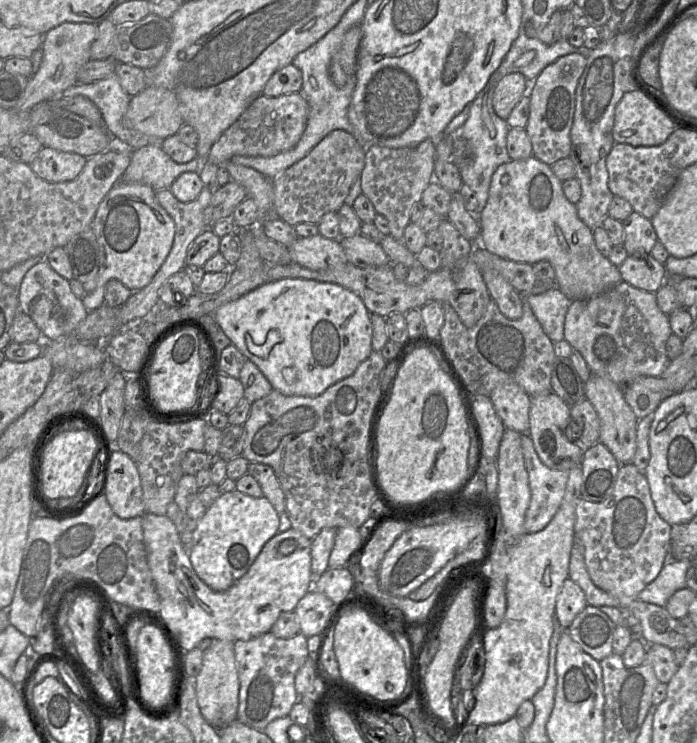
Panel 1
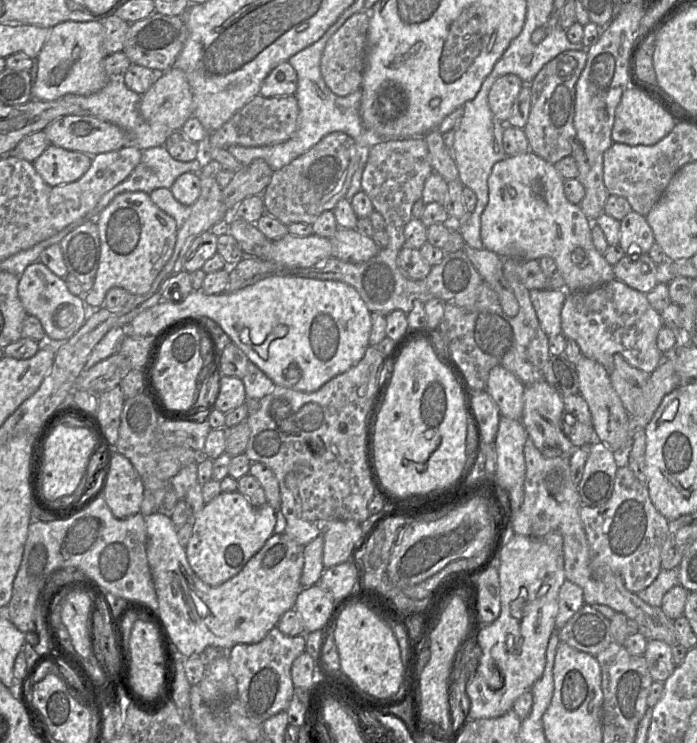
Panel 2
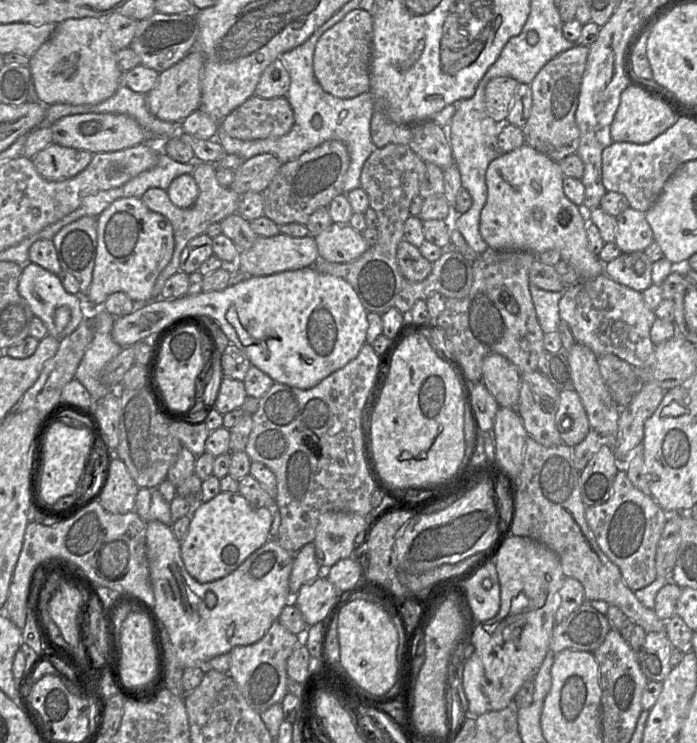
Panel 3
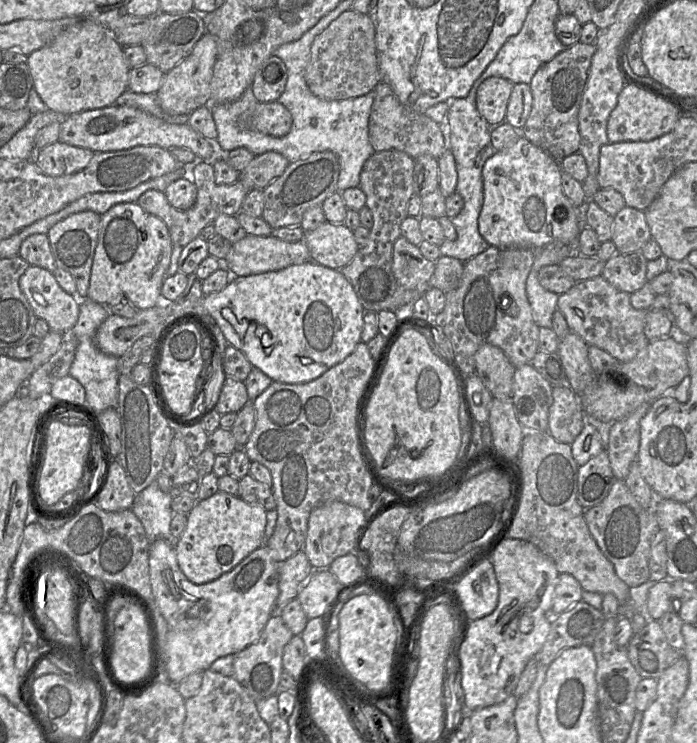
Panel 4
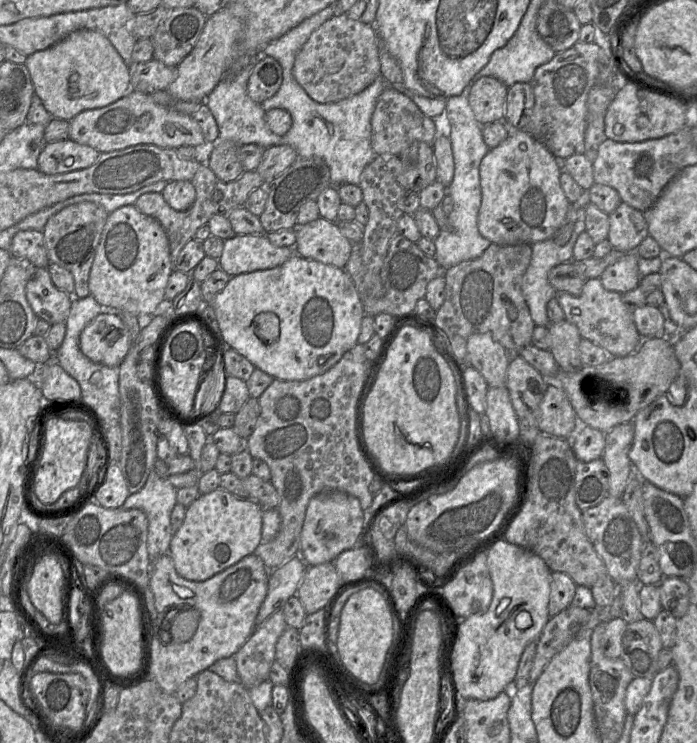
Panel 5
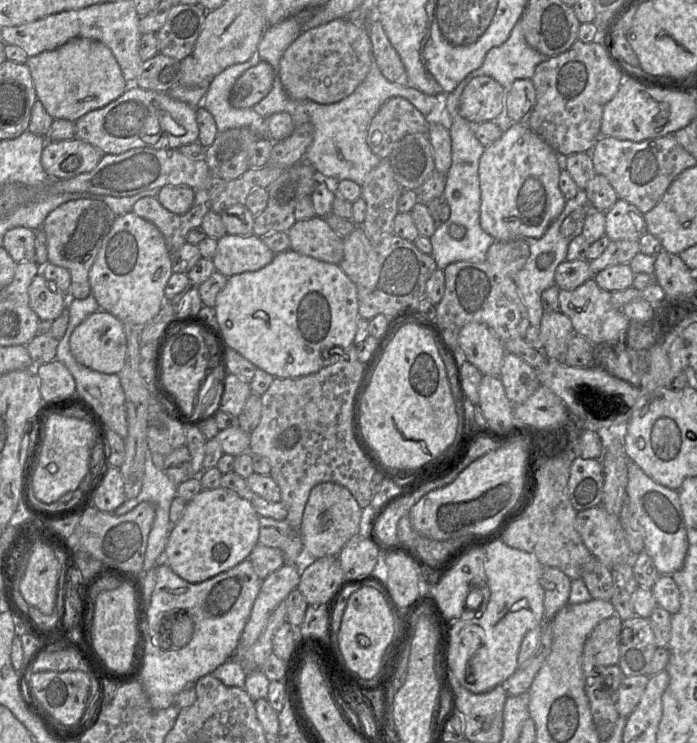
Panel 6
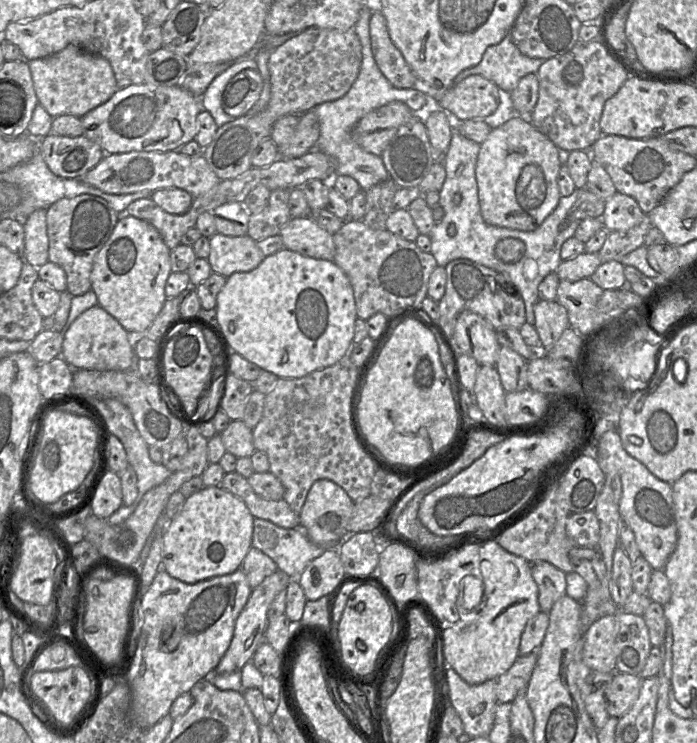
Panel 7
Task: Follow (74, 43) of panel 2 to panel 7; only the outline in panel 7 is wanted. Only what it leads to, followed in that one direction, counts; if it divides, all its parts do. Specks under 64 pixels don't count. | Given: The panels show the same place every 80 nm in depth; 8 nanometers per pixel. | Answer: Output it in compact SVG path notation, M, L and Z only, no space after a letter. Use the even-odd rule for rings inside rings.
M70 44L44 58L28 61L40 105L54 118L61 115L83 117L108 101L119 89L109 61Z

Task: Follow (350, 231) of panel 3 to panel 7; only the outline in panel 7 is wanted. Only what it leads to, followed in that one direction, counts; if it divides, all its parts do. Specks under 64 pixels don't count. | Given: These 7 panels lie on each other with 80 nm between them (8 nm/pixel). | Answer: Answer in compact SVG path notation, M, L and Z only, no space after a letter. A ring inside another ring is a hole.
M308 216L292 218L280 230L284 248L305 257L332 260L335 255L333 235Z

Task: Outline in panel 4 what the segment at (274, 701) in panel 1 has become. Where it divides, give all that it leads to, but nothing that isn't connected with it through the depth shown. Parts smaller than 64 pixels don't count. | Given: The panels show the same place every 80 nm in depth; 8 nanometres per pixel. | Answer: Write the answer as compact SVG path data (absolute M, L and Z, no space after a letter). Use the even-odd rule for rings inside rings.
M271 616L259 640L234 655L233 677L255 702L278 695L278 684L283 672L284 647L293 636L281 616Z

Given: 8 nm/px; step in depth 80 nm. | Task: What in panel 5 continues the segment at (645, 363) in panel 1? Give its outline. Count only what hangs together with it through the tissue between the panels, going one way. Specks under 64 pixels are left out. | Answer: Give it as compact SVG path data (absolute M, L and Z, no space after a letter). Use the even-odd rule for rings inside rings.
M599 278L587 279L578 295L557 292L557 300L565 314L565 320L577 327L582 338L603 348L610 357L628 356L644 340L637 330L632 312L622 301L622 294L606 290Z

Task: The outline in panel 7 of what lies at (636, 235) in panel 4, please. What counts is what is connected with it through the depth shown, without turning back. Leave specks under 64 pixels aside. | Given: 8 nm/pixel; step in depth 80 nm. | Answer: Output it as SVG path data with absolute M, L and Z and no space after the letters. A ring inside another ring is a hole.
M616 191L606 200L603 228L608 232L626 231L639 224L647 215L634 198Z

